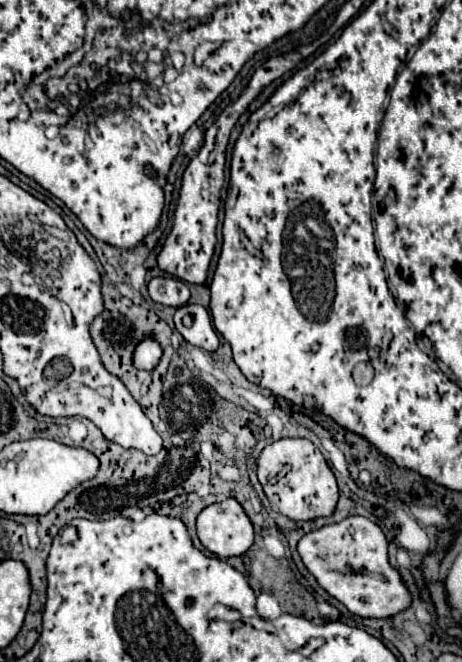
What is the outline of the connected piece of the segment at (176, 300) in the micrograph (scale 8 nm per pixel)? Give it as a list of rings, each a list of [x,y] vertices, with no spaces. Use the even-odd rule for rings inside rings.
[[[153,278],[149,282],[149,296],[163,306],[179,308],[189,302],[189,286],[179,278]]]

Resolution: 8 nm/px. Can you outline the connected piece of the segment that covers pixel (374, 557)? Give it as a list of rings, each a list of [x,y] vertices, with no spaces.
[[[349,516],[337,524],[309,532],[309,536],[299,540],[297,550],[319,586],[357,616],[391,618],[411,604],[411,592],[387,560],[387,538],[383,530],[363,516]]]

